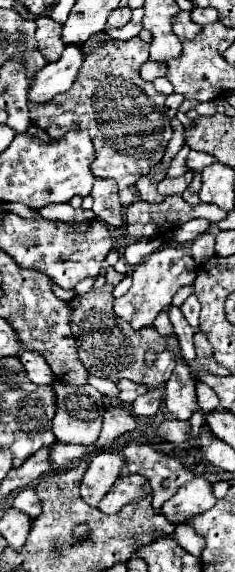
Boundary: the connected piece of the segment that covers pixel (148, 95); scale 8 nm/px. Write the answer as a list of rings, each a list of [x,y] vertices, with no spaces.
[[[104,31],[100,35],[92,35],[84,43],[86,61],[82,63],[78,79],[70,91],[56,95],[46,105],[28,105],[32,123],[52,139],[60,139],[72,129],[86,129],[90,133],[96,149],[92,175],[100,179],[114,179],[124,207],[140,201],[136,181],[148,175],[162,159],[172,137],[170,119],[164,113],[166,95],[158,93],[154,85],[144,81],[138,73],[140,65],[150,57],[148,49],[150,45],[140,37],[116,41]]]

